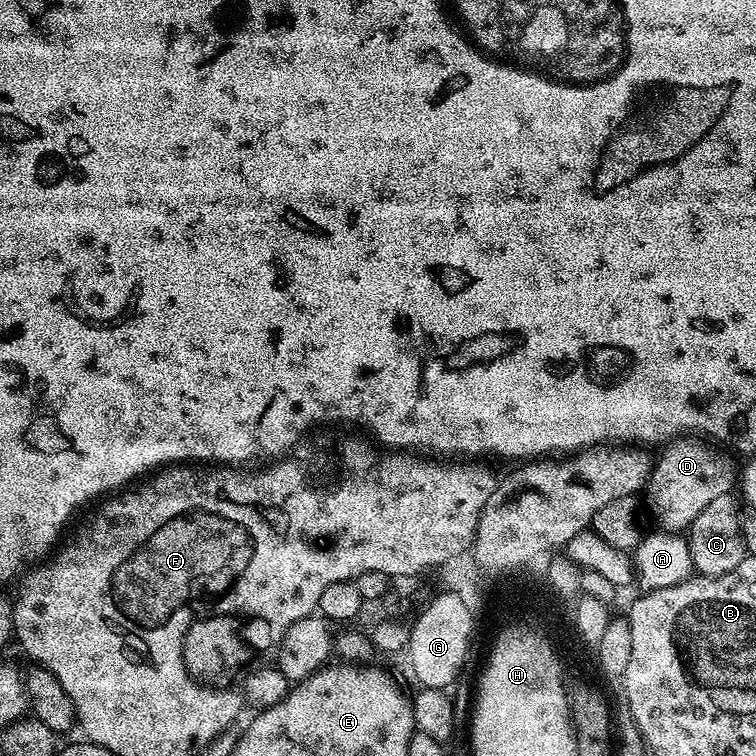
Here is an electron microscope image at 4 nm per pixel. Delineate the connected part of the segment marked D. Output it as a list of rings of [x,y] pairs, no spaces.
[[[677,438],[661,451],[665,452],[660,457],[655,457],[646,492],[652,495],[661,529],[687,530],[714,498],[729,495],[737,487],[738,464],[736,468],[735,462],[720,448],[723,447],[704,438]]]

